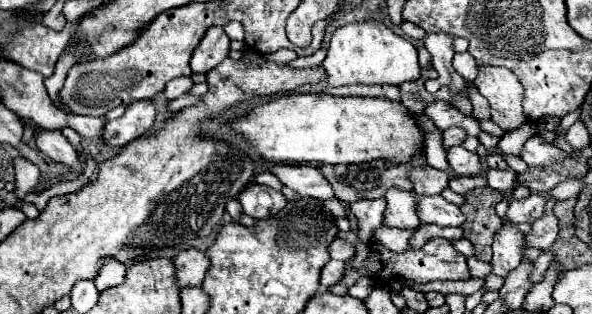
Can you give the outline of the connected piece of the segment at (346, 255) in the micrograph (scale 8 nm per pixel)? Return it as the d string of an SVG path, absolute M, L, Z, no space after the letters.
M336 237L336 239L330 243L328 253L330 253L330 257L332 257L332 259L346 261L346 259L350 259L350 257L352 257L352 245L350 245L350 243L346 245L346 241L344 241L344 239L338 239L338 237Z

